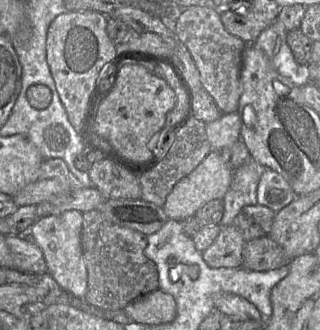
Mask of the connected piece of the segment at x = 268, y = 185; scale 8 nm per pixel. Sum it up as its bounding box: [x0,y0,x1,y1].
[258,168,297,212]

